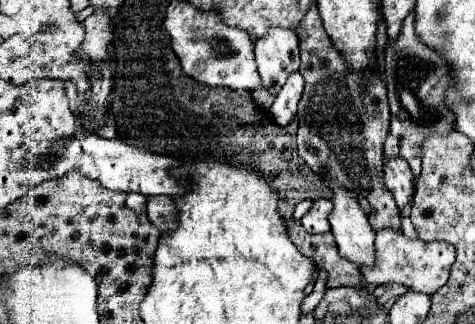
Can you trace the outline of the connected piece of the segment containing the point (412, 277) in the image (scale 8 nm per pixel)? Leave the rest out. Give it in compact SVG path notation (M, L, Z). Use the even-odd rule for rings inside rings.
M385 230L385 232L377 232L375 264L363 266L363 268L359 268L359 272L361 272L361 278L367 286L397 282L397 284L403 284L411 290L417 290L423 294L433 294L435 290L439 290L447 282L453 260L455 260L455 248L451 248L451 244L447 244L447 242L407 240L401 232Z

